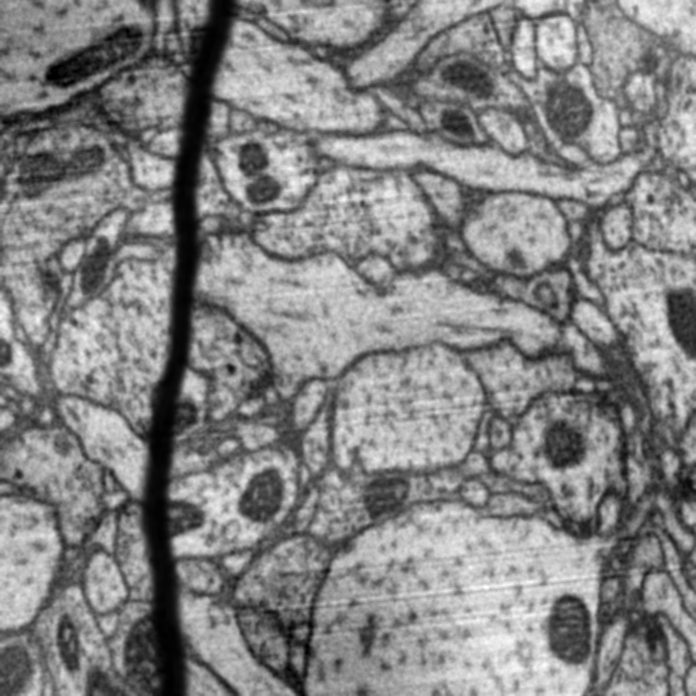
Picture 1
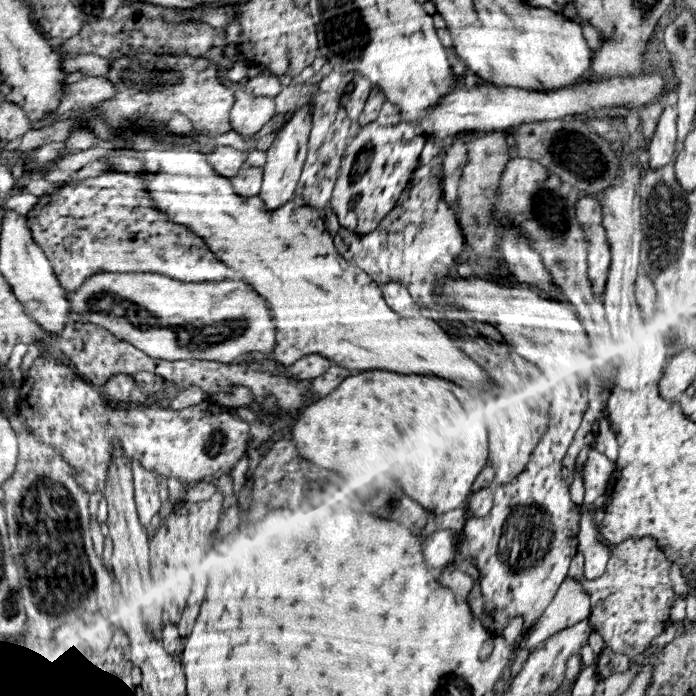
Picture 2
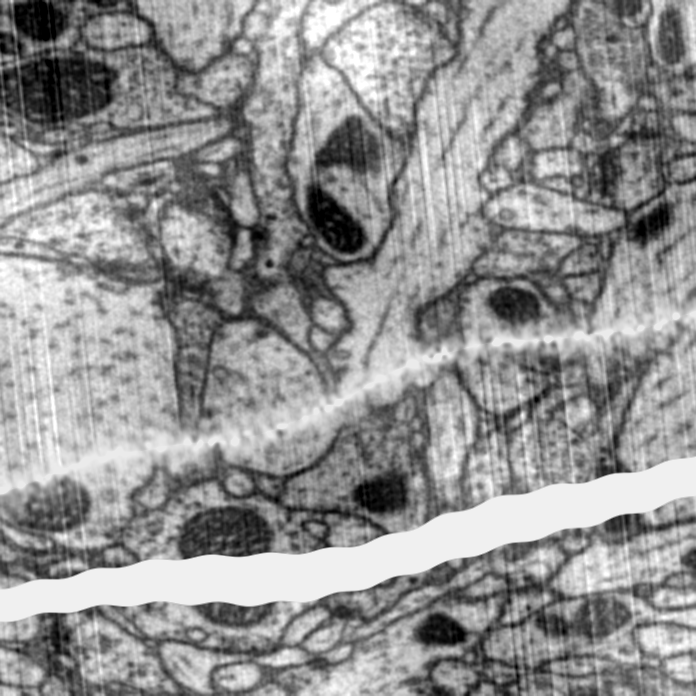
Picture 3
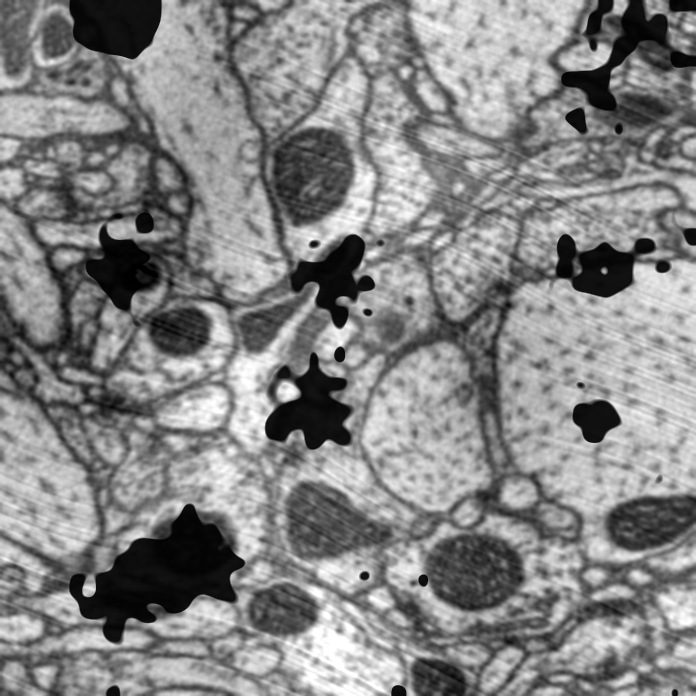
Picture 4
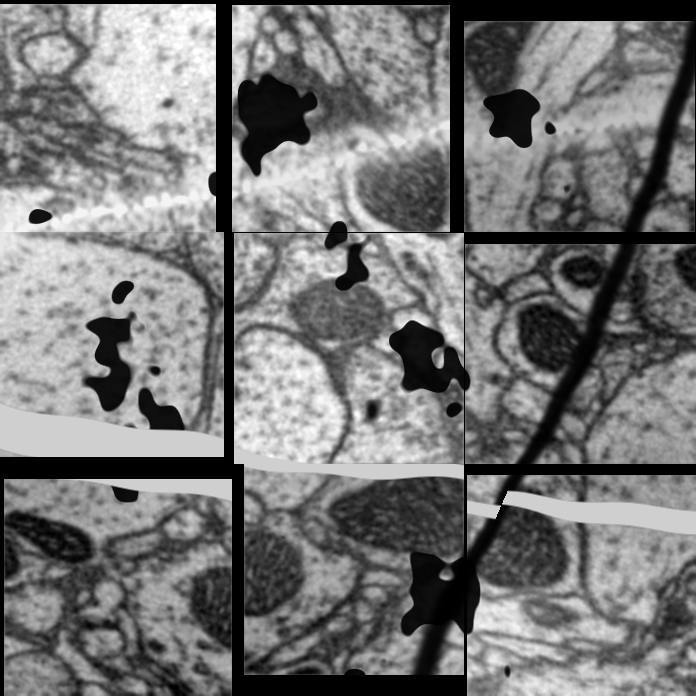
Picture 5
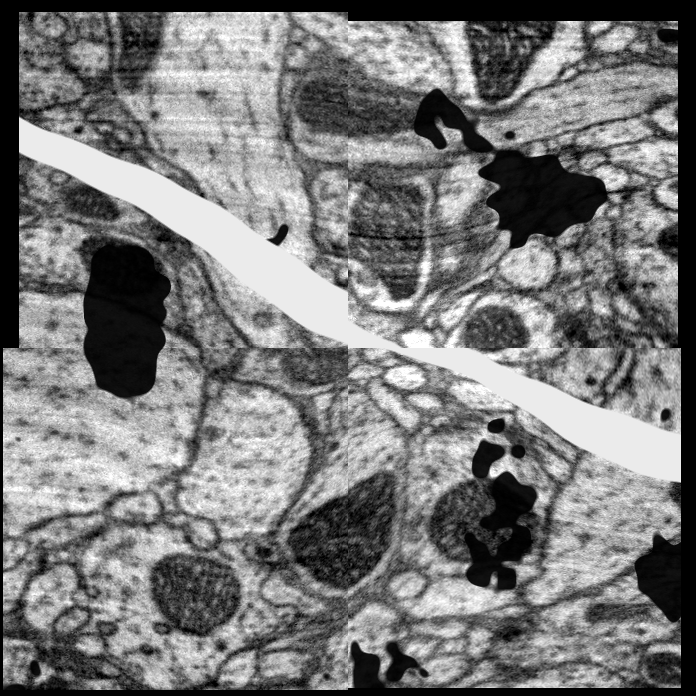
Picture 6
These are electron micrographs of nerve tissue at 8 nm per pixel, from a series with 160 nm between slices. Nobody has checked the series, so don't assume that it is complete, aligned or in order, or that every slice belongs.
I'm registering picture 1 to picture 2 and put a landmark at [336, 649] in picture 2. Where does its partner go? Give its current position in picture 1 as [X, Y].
[458, 622]

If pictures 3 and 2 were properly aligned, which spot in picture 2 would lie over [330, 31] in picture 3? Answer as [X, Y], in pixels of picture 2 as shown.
[35, 266]

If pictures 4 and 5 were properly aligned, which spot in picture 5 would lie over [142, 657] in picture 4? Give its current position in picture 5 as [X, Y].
[565, 677]

